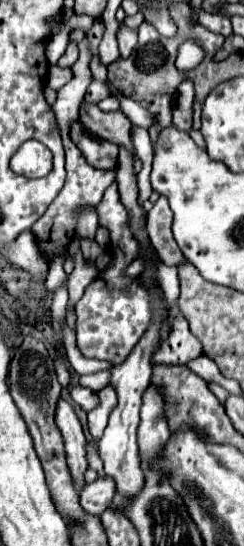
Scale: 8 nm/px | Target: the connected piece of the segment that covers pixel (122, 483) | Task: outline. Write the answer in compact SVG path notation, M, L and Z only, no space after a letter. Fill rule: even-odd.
M152 309L150 327L146 329L140 343L134 347L130 357L126 357L126 361L122 361L122 365L112 365L110 367L110 375L112 375L110 385L116 389L118 405L110 413L110 421L108 421L108 427L104 429L104 437L100 439L98 449L100 449L100 459L104 461L104 473L110 475L116 481L118 491L122 495L128 495L128 497L136 495L144 485L144 475L142 475L142 469L140 469L140 457L138 457L138 445L136 445L136 429L138 429L138 423L140 423L142 393L150 385L152 357L160 349L160 343L162 343L160 331L162 331L162 325L164 325L164 317L166 317L166 309Z

